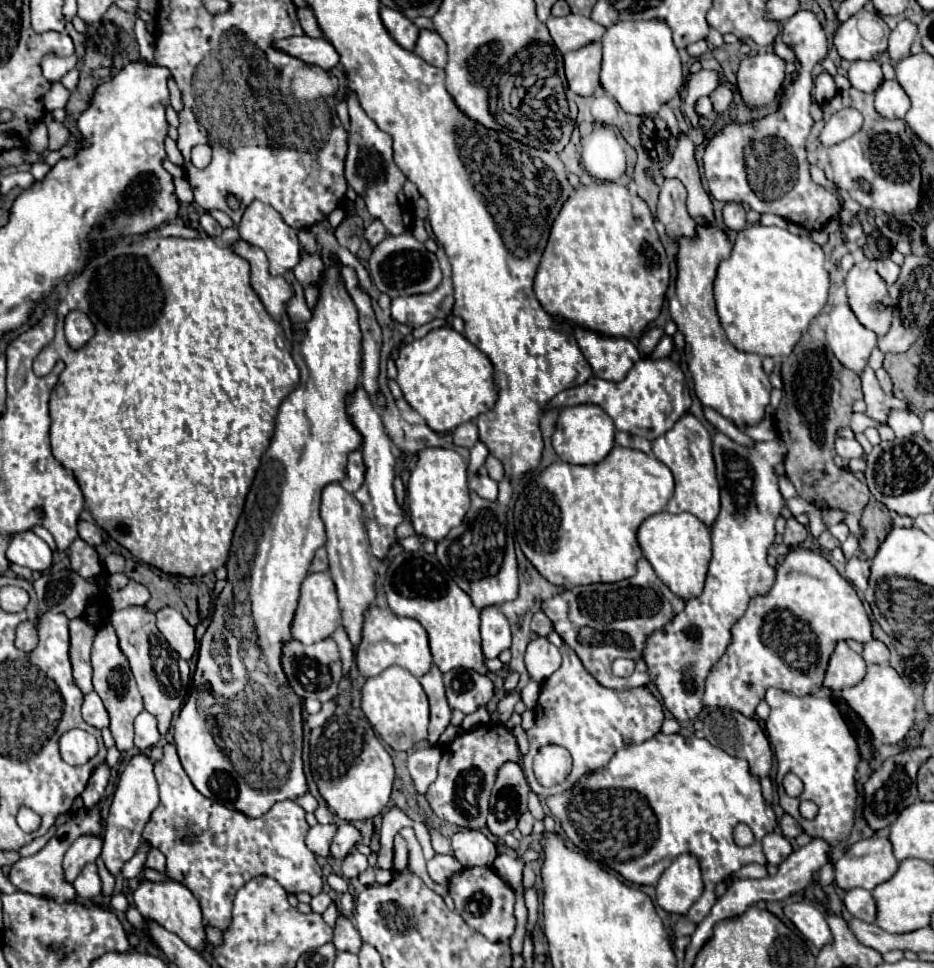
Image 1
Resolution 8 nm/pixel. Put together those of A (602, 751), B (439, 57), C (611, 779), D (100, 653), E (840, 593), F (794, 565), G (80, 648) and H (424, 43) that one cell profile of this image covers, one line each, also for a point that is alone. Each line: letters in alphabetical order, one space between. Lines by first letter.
A
B H
C
D
E F
G

